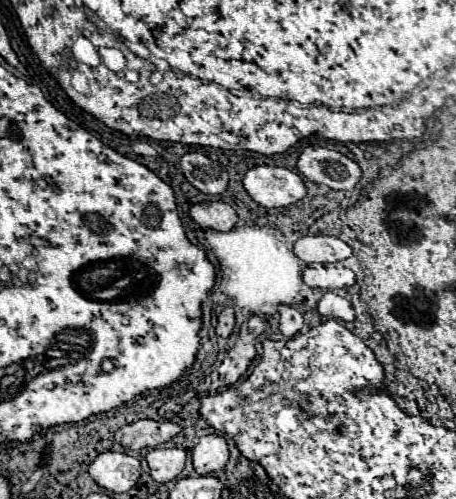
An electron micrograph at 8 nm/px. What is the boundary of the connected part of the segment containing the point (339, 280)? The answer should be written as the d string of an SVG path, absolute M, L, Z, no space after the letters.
M326 263L326 265L308 265L304 267L302 279L308 287L318 287L318 289L348 289L356 283L356 275L342 267L342 265L334 265L334 263Z

